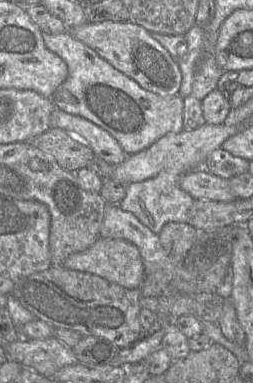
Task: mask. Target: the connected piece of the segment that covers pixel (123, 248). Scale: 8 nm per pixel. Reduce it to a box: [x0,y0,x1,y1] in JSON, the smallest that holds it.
[63,237,145,289]

